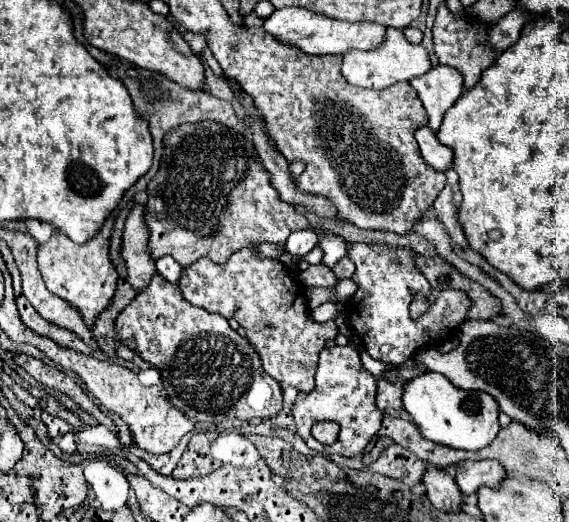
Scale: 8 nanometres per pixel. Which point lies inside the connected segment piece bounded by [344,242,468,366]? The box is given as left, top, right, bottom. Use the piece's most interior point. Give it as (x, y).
(379, 312)

